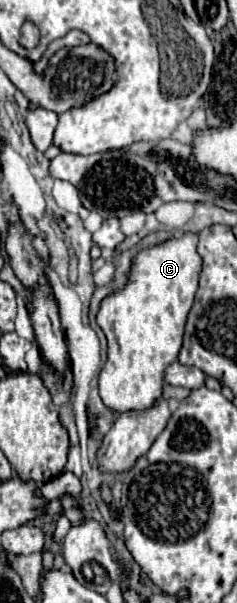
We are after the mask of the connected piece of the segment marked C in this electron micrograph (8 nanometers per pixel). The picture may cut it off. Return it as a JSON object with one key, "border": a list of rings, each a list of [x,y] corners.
{"border":[[[182,234],[180,238],[172,238],[164,244],[142,250],[132,264],[130,280],[124,286],[124,290],[114,292],[102,300],[96,322],[108,338],[108,360],[100,372],[100,398],[112,412],[146,410],[162,398],[164,372],[172,362],[178,360],[186,316],[192,308],[194,294],[198,288],[202,258],[196,252],[196,244],[196,234]]]}

